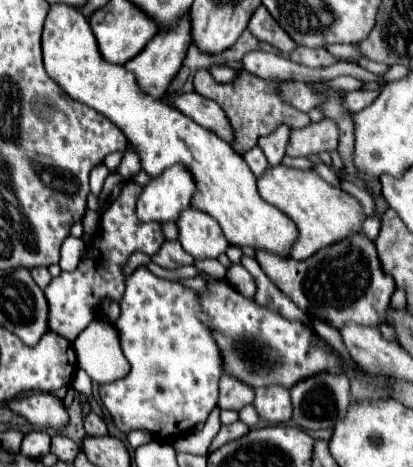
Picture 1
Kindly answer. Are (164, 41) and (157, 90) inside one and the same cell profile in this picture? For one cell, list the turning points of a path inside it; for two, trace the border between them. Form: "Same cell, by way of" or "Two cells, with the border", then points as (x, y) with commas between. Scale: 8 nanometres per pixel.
Same cell, by way of (162, 83)

